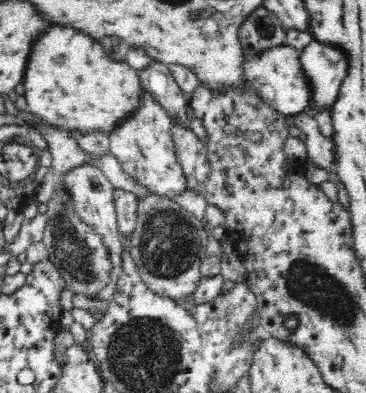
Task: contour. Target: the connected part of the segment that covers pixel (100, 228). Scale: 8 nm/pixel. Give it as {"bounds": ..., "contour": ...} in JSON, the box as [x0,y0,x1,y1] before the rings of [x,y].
{"bounds":[63,164,125,268],"contour":[[[85,164],[63,175],[63,180],[69,185],[69,193],[75,201],[79,218],[90,226],[92,232],[97,234],[101,238],[101,243],[105,245],[111,268],[119,266],[125,241],[117,226],[116,208],[113,203],[113,190],[118,177],[104,175],[95,165]]]}

